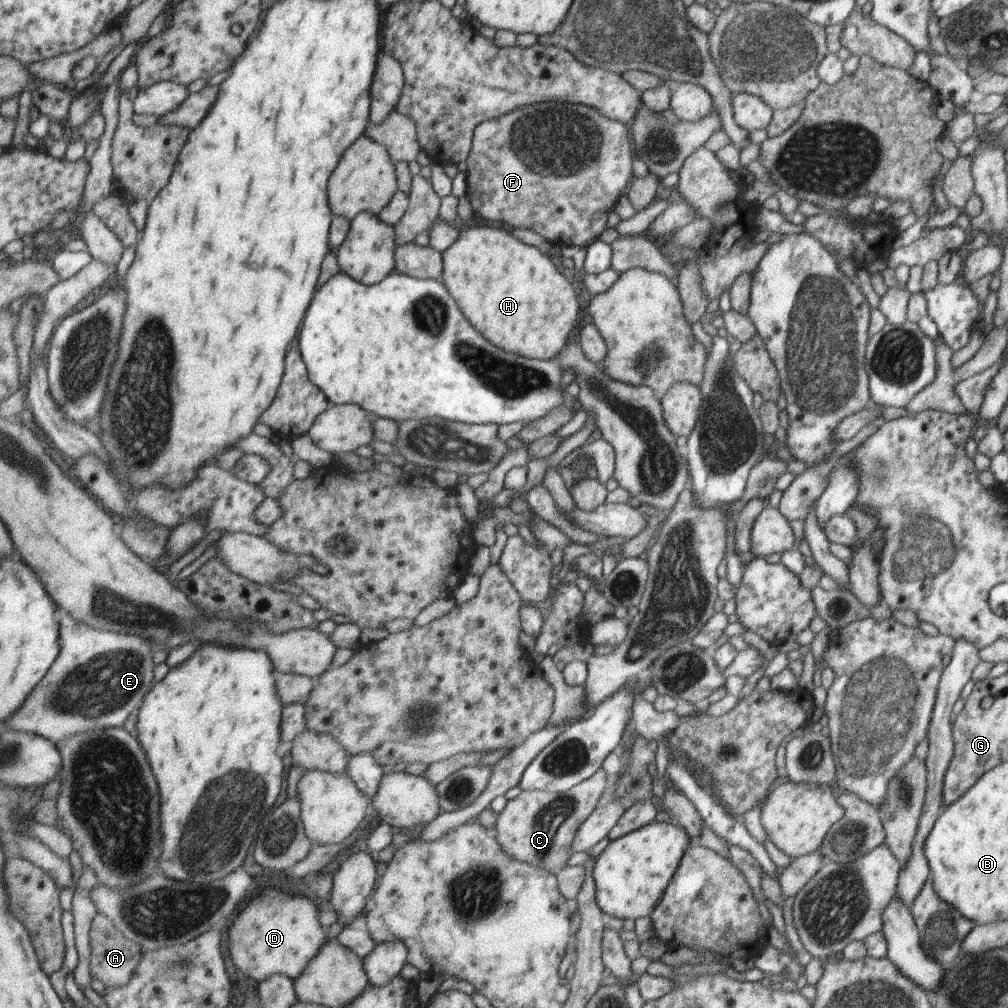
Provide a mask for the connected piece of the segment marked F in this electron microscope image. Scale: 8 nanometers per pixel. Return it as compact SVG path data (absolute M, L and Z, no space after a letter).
M535 103L478 126L467 160L466 196L475 218L484 223L503 222L504 227L509 224L509 228L529 228L559 247L572 246L571 242L593 242L605 228L605 218L613 202L631 178L631 157L627 128L622 122L613 122L597 109L579 103Z

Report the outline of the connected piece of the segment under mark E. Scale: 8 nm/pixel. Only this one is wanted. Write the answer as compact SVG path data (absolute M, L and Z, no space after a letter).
M71 614L60 620L62 650L55 664L42 678L39 688L31 694L31 700L23 706L23 712L9 720L9 726L45 737L56 744L77 733L89 729L122 727L127 718L141 708L143 700L151 692L155 682L154 642L137 633L101 631L87 623L77 621Z

